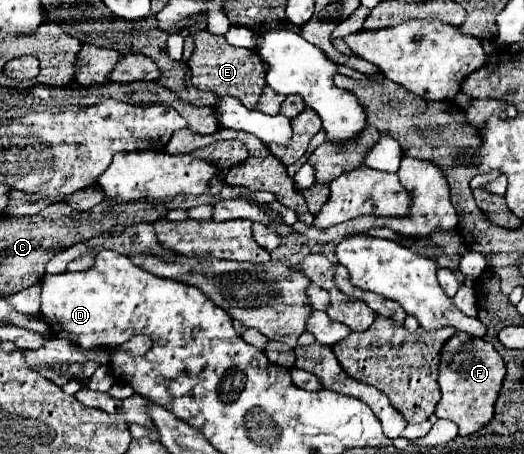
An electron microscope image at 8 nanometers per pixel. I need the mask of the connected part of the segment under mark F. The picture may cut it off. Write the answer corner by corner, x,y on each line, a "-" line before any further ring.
469,334
453,336
441,350
439,386
441,402
437,406
437,418
451,420
459,426
459,436
471,436
485,428
495,412
495,402
505,378
505,362
491,342
473,338

